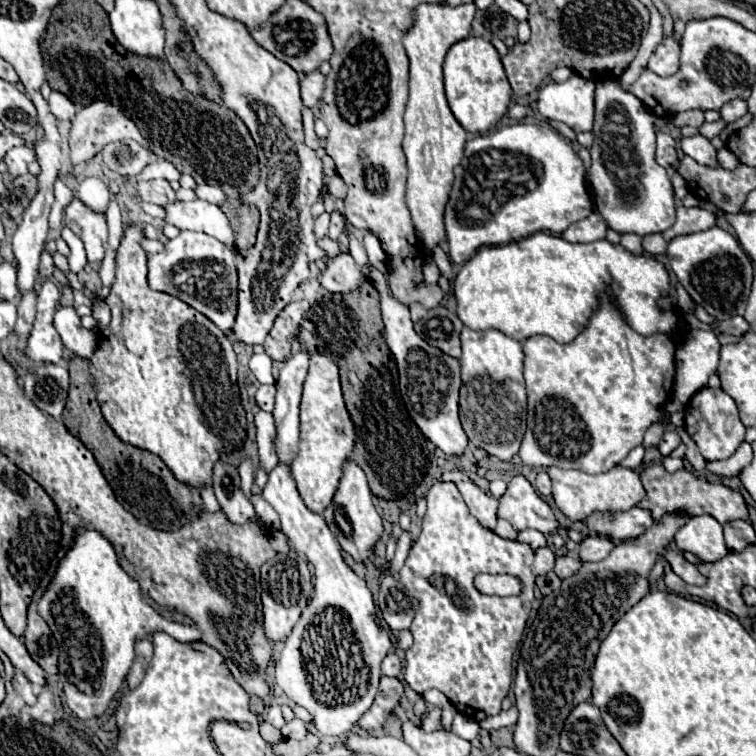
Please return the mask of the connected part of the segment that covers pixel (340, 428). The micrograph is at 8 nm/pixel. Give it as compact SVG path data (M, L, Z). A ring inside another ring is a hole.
M315 352L311 354L311 366L303 384L299 452L291 462L297 490L309 510L321 514L329 506L341 478L341 466L351 456L353 444L355 430L343 402L337 362L329 352Z

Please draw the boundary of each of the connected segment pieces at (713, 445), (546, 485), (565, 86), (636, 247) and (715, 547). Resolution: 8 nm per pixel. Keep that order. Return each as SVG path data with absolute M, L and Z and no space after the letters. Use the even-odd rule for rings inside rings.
M705 386L699 390L691 402L685 406L685 432L693 438L697 444L701 456L711 462L711 460L727 460L735 454L739 444L745 440L745 426L739 420L737 406L731 396L727 396L721 388L709 388Z
M539 472L539 474L537 474L537 480L535 480L535 488L537 488L537 492L539 492L543 498L551 496L551 480L549 480L547 472Z
M573 76L567 82L551 82L539 88L537 110L551 120L559 120L575 132L593 128L595 82Z
M623 234L621 236L621 246L631 252L631 254L643 254L643 248L641 248L641 238L635 236L635 234Z
M709 514L689 518L677 530L675 544L681 552L693 552L703 562L717 562L719 558L729 554L729 548L723 540L723 528Z

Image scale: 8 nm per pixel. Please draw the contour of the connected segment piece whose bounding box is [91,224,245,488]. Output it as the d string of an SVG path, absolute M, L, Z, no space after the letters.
M129 224L125 234L123 234L123 238L121 238L119 248L117 248L115 282L111 286L109 296L105 298L107 306L111 308L111 322L109 322L109 326L103 332L99 332L99 348L95 350L95 356L91 360L91 364L95 368L97 400L99 400L99 406L101 406L101 412L105 416L105 420L109 422L109 426L115 430L115 434L123 442L157 454L171 468L171 472L175 474L177 480L181 480L181 482L185 482L185 484L189 484L193 488L199 488L201 484L211 482L211 470L213 470L213 464L217 462L221 450L223 448L231 450L235 446L241 446L243 440L245 440L245 412L241 408L239 390L237 390L237 360L235 360L235 352L233 352L231 340L209 318L205 318L203 314L199 314L195 308L187 306L179 298L175 298L171 294L165 294L165 292L151 290L151 286L147 286L147 252L141 246L143 240L145 240L145 236L143 236L141 224Z

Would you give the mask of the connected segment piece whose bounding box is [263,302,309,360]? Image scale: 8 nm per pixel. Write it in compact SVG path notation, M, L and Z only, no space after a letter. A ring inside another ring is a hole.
M289 302L289 306L277 316L263 344L264 351L271 356L271 360L285 360L291 354L291 344L297 336L297 324L301 322L301 312L307 308L309 308L307 302Z

